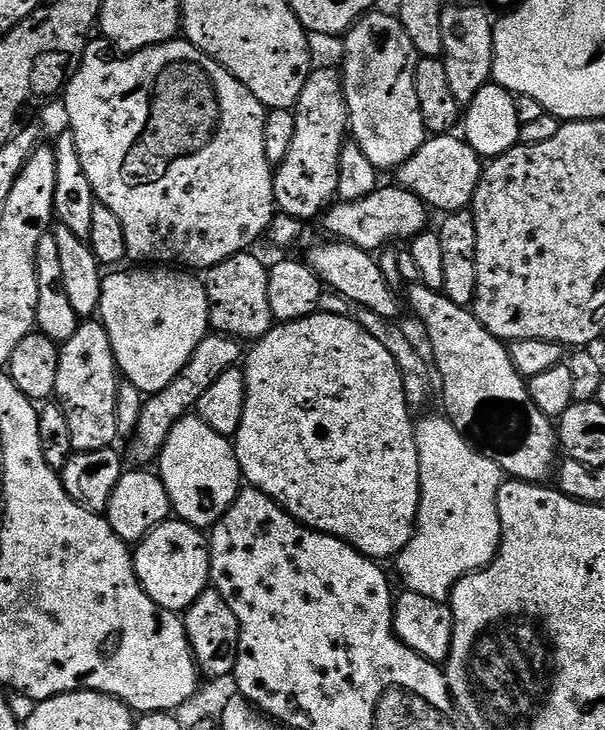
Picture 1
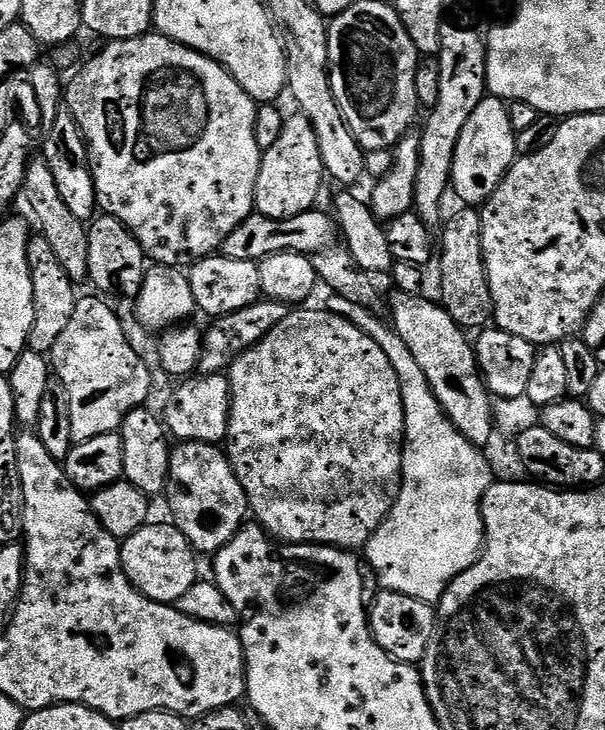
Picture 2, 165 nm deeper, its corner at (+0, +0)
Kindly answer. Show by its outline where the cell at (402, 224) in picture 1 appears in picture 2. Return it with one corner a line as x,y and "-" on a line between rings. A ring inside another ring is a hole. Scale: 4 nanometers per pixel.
321,210
303,212
290,218
266,218
253,214
245,218
242,226
238,226
229,234
224,243
223,255
239,260
265,260
267,256
282,254
283,252
302,252
305,254
319,254
329,251
332,244
338,240
338,224
331,215

